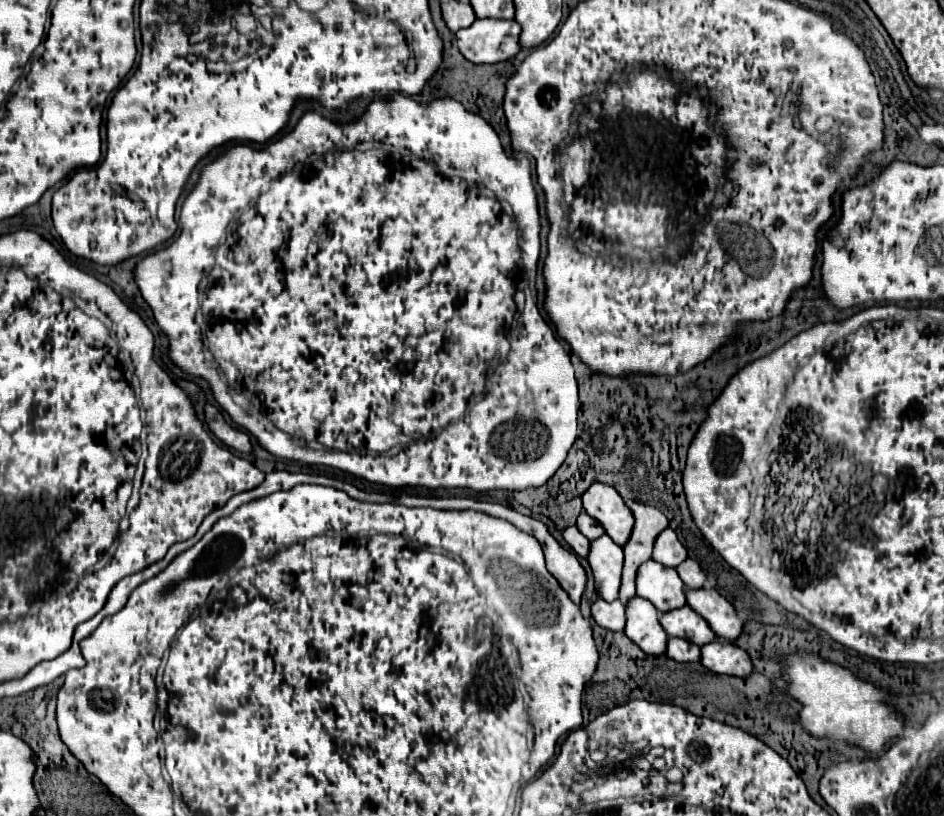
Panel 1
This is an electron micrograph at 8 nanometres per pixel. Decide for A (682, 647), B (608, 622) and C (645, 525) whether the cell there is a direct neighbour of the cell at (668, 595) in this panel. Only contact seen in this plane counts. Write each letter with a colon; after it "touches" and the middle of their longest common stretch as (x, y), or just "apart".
A: apart
B: apart
C: touches (635, 575)

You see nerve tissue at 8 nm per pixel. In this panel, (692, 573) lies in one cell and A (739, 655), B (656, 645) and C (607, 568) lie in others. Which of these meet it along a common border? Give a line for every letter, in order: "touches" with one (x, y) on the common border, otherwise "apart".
A: apart
B: apart
C: apart

